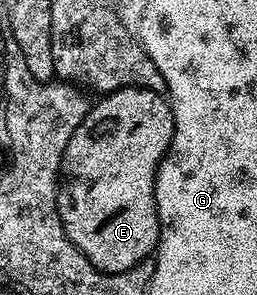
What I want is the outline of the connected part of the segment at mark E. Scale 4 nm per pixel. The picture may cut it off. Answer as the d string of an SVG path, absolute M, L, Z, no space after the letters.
M134 86L115 90L97 103L94 101L79 128L75 128L61 158L63 181L57 192L57 211L71 244L75 244L97 270L118 274L135 268L135 264L156 251L161 225L155 204L155 180L172 139L173 110L166 95Z

